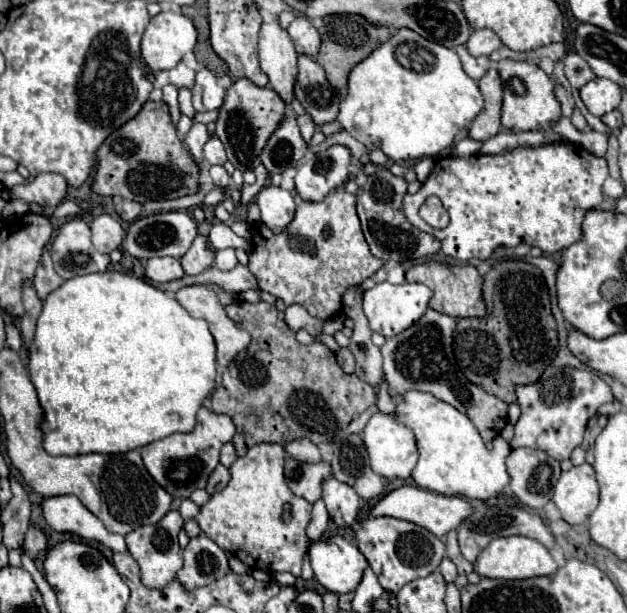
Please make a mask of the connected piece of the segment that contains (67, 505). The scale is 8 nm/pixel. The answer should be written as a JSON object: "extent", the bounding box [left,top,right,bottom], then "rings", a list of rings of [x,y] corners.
{"extent":[42,496,126,552],"rings":[[[76,496],[46,498],[42,502],[42,512],[48,526],[56,532],[70,532],[84,540],[96,540],[112,552],[126,552],[124,536],[108,532]]]}

